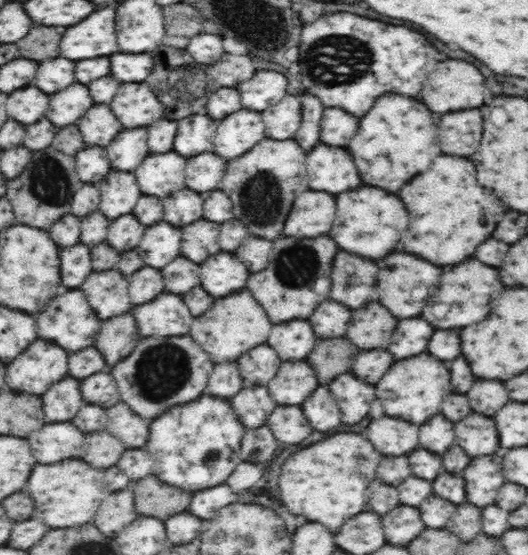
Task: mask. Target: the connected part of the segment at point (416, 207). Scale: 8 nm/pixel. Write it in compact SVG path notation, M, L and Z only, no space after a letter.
M440 155L406 187L398 191L410 213L410 235L404 235L404 251L420 255L434 265L456 265L474 255L476 245L488 239L498 225L498 219L508 211L506 205L478 185L478 171L474 163L464 157Z

